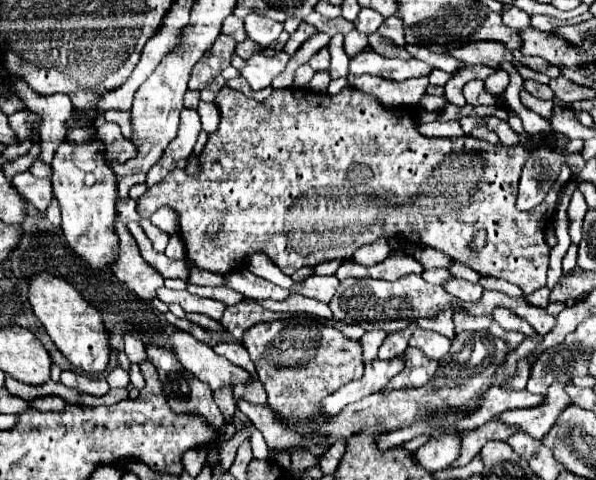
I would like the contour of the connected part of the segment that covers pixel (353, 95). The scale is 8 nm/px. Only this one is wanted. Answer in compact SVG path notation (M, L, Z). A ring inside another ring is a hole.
M223 86L215 98L215 106L221 112L221 124L213 134L209 134L209 140L199 156L203 166L203 174L199 174L201 178L187 178L183 170L175 168L159 184L147 188L147 192L137 200L137 212L141 214L141 218L151 216L159 206L169 206L177 212L187 258L191 258L199 268L227 274L231 270L237 270L251 252L261 250L281 270L287 270L287 276L291 276L291 270L297 272L303 266L353 258L355 248L351 248L349 244L355 242L359 234L361 236L355 244L359 248L381 236L401 234L415 244L431 246L449 254L451 258L455 258L455 262L473 268L481 276L495 276L517 284L525 294L545 286L549 268L545 226L549 222L545 222L547 218L543 218L545 214L541 212L541 208L555 208L553 196L549 196L547 204L539 206L537 210L529 210L535 222L523 222L519 214L519 218L513 218L513 232L491 234L487 236L487 242L481 250L471 248L471 242L475 238L473 232L483 230L481 224L487 198L491 194L517 196L523 164L535 150L531 148L527 152L527 144L531 146L531 142L535 140L527 140L517 146L505 146L489 144L487 140L473 136L427 138L417 132L417 122L413 120L411 112L393 114L393 110L385 110L373 96L353 88L345 88L337 96L317 94L307 88L273 90L273 94L265 102L255 102L245 94ZM439 162L443 162L443 170L439 174L445 178L461 176L461 180L475 182L475 178L479 178L479 170L483 170L483 178L475 182L475 198L471 198L467 206L459 206L459 202L455 202L455 192L443 192L435 200L435 206L431 206L431 210L411 210L411 202L419 202L419 194L427 190L427 186L423 186L423 182L427 182L427 174L431 174L431 170L435 170ZM359 206L361 210L367 210L367 220L361 222L371 224L357 224ZM213 222L221 224L217 232L209 230Z

